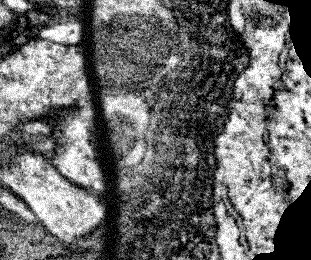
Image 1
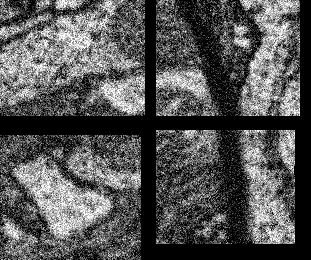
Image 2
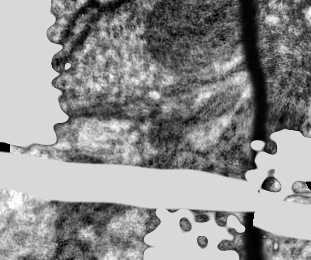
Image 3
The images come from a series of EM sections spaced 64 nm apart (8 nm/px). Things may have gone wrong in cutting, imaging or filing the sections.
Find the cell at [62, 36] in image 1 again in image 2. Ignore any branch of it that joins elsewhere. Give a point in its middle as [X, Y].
[66, 2]

